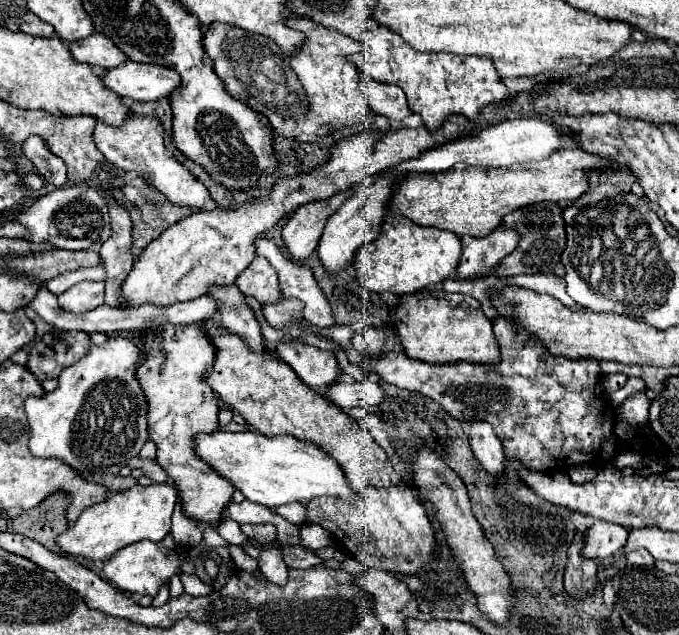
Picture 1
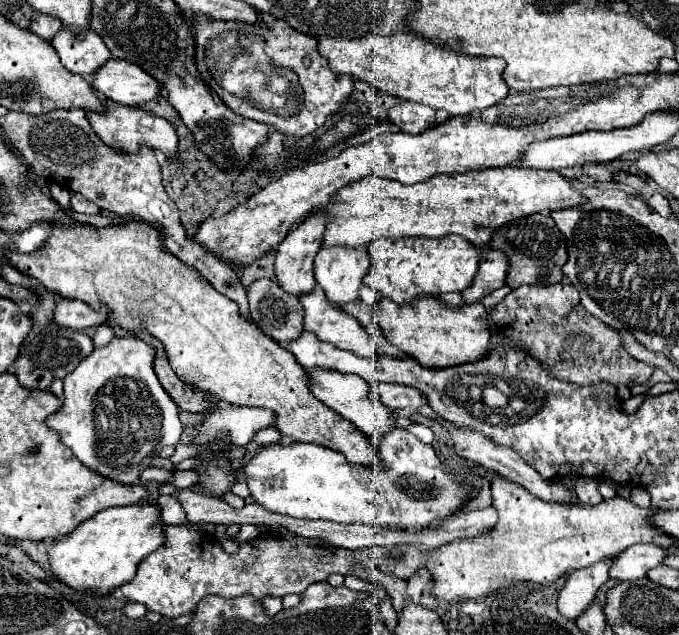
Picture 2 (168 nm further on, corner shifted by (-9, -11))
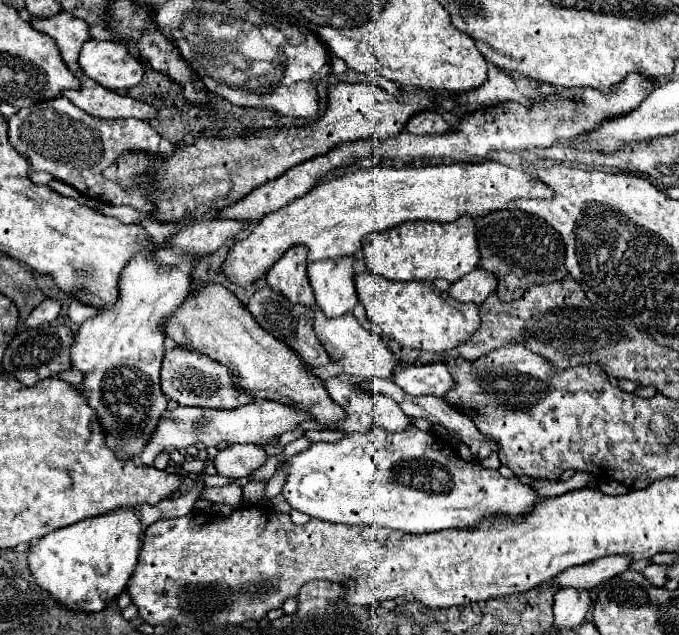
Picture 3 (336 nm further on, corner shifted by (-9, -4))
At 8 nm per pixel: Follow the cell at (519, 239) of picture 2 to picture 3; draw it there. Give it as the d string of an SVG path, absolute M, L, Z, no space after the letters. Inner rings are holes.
M519 208L501 210L477 218L475 222L477 242L481 252L479 266L493 272L497 276L497 296L505 302L517 300L523 292L535 282L557 282L567 276L563 266L565 258L565 244L559 232L549 226L543 218L523 212Z

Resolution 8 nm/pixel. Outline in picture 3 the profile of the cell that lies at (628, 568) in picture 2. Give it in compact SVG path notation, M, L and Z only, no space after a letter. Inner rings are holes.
M605 556L601 560L593 560L589 564L581 564L577 568L569 568L569 570L561 572L561 576L557 576L555 582L559 586L593 590L595 586L609 580L611 576L631 570L631 562L633 562L633 558L629 558L629 556Z

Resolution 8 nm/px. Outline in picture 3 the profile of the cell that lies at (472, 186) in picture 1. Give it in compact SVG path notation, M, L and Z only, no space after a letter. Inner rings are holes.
M489 160L489 162L453 162L453 164L429 164L423 168L393 168L393 166L373 166L373 168L361 168L347 172L339 178L331 178L327 182L321 182L315 186L309 194L293 200L293 204L287 204L285 208L271 212L265 216L253 232L239 240L227 254L227 260L223 264L223 270L227 278L231 278L235 284L249 286L253 284L263 272L267 272L283 252L295 244L305 244L309 248L309 262L323 260L323 258L335 258L335 256L351 256L361 248L361 240L377 230L389 230L403 222L455 222L461 216L479 218L497 210L505 210L509 202L515 202L519 198L553 198L553 190L545 186L541 180L531 178L523 170L509 168L503 162Z

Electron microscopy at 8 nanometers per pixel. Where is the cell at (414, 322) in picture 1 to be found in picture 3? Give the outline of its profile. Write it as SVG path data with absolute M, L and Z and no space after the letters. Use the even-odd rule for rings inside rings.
M365 270L355 276L355 286L359 300L363 300L367 308L369 320L381 330L381 334L407 348L443 354L469 340L481 324L477 304L451 300L451 296L439 292L433 282L391 282Z

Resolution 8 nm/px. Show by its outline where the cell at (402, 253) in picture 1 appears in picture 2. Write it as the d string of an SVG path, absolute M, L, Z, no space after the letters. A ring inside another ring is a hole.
M447 235L441 239L405 237L405 239L377 239L369 245L371 267L363 283L389 297L395 303L407 303L417 295L439 295L447 291L463 291L473 281L479 267L479 249L461 235Z

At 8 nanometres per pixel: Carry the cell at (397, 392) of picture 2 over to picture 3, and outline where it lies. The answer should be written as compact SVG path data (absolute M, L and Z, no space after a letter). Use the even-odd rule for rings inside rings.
M441 362L423 364L423 366L407 366L393 374L393 382L411 396L423 396L423 394L443 396L455 384L445 364Z

